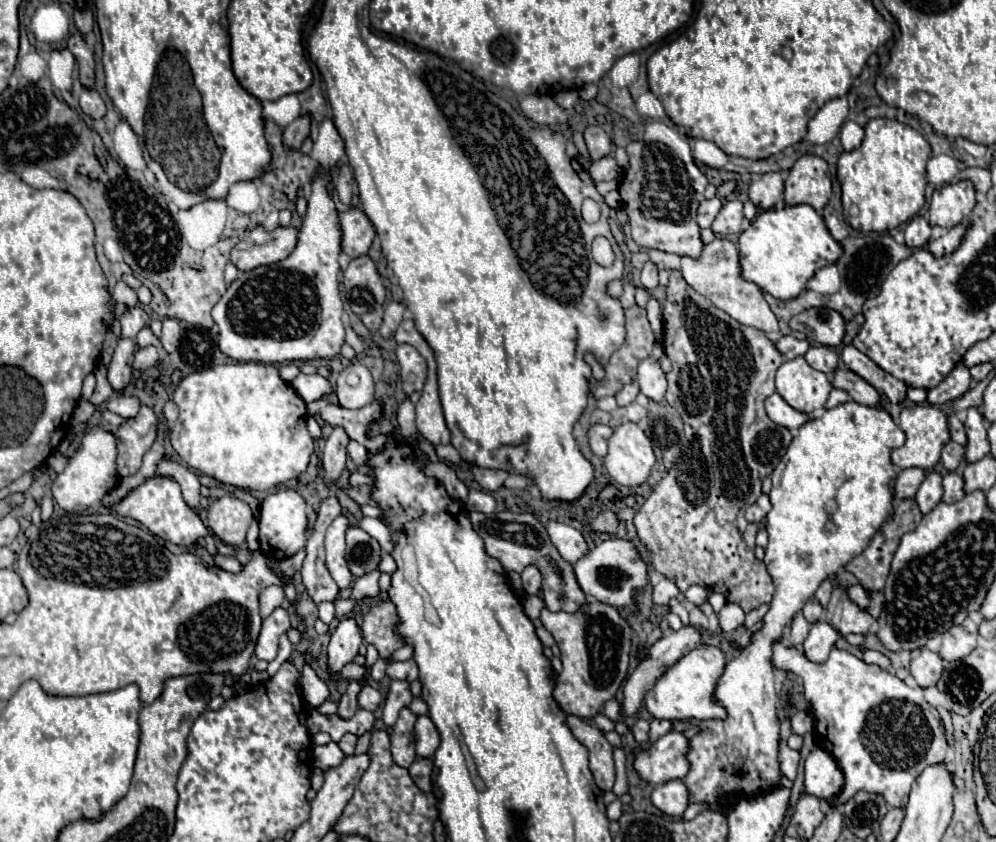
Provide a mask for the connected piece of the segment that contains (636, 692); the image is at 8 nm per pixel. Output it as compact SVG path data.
M682 627L680 631L674 631L674 633L666 633L662 639L658 639L650 649L648 649L648 655L638 663L638 667L634 669L634 673L626 679L624 683L624 701L622 701L622 715L626 717L632 717L636 715L636 711L642 707L642 699L644 695L656 685L656 681L664 675L664 671L668 671L672 665L676 665L686 653L690 653L700 641L700 629L696 627Z

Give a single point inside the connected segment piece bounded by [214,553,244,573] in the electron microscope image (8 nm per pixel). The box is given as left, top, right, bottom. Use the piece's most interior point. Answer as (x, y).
(230, 564)

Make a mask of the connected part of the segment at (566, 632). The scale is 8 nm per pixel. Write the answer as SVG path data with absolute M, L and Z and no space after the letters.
M588 597L576 613L552 613L544 607L540 621L552 633L562 659L562 673L556 677L554 699L564 713L592 719L602 711L604 701L614 699L626 679L632 653L632 629L628 621L616 607L592 597Z

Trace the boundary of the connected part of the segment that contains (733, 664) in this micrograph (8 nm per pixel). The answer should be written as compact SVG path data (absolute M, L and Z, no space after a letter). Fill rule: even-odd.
M846 401L834 409L828 409L822 417L806 421L798 435L792 439L786 457L786 469L780 479L780 487L770 491L772 509L766 515L768 545L764 563L774 581L774 597L768 613L762 619L762 627L752 635L750 643L736 651L736 655L726 663L716 689L714 701L726 709L726 719L702 721L700 733L688 741L686 759L690 763L688 775L682 783L688 787L690 803L706 803L710 811L728 813L732 803L738 799L750 799L754 795L772 791L782 779L778 749L780 749L780 719L778 719L778 693L774 687L774 665L772 647L782 639L782 631L792 623L794 615L802 611L804 603L814 597L818 585L834 577L838 569L850 559L860 555L868 545L868 539L880 531L888 511L892 511L892 493L896 481L896 469L890 463L890 453L904 445L904 431L892 421L892 417L880 407L860 405L856 401Z

